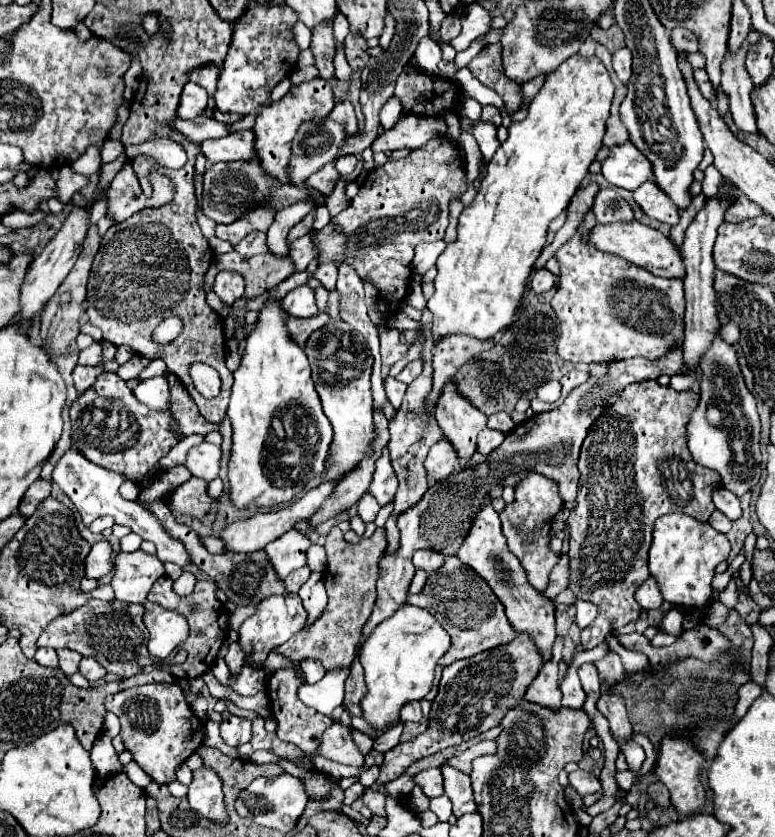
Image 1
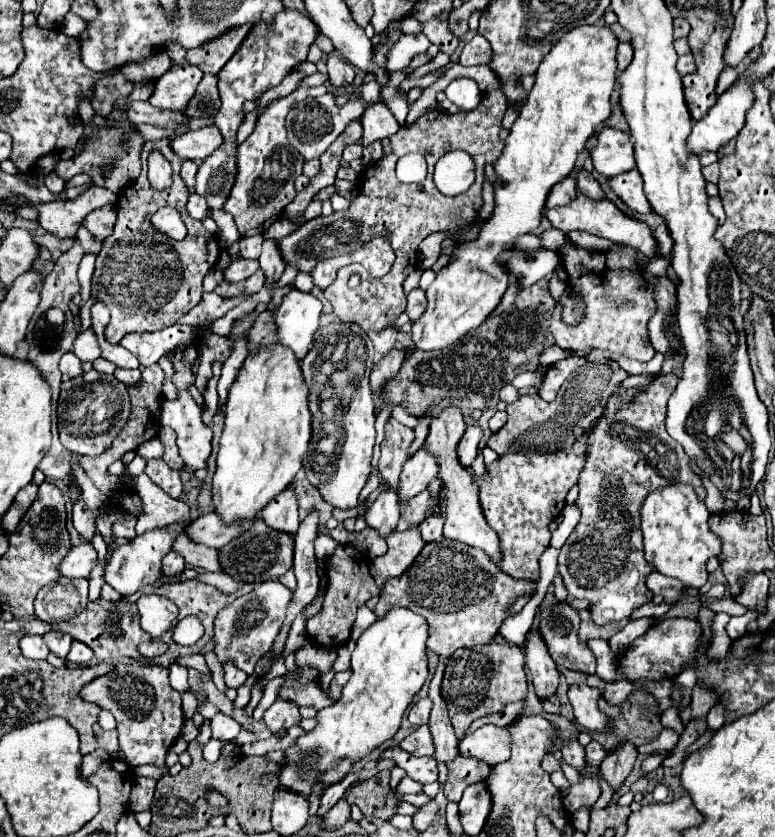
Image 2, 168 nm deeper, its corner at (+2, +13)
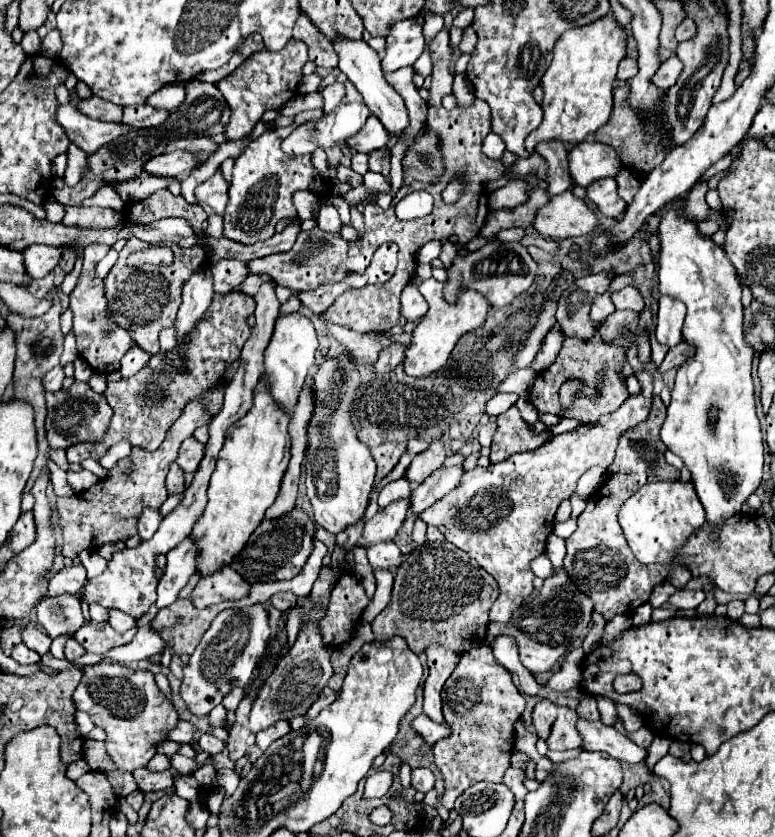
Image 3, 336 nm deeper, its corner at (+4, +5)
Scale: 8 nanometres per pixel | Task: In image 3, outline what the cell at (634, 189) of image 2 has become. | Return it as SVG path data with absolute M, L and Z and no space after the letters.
M604 178L604 180L596 180L586 188L586 196L596 204L596 208L610 218L622 216L626 202L616 194L616 182L612 178Z

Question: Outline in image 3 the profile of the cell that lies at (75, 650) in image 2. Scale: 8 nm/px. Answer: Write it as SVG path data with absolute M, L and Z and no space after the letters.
M68 638L66 646L64 646L64 654L66 654L66 660L78 660L86 654L86 650L74 638Z

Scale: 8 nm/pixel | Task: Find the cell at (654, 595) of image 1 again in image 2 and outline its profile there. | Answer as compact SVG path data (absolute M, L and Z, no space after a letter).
M656 570L646 576L646 586L648 586L648 590L652 594L658 594L658 596L662 596L666 600L678 600L678 596L680 596L680 592L684 588L684 584L680 584L678 580L662 576Z

